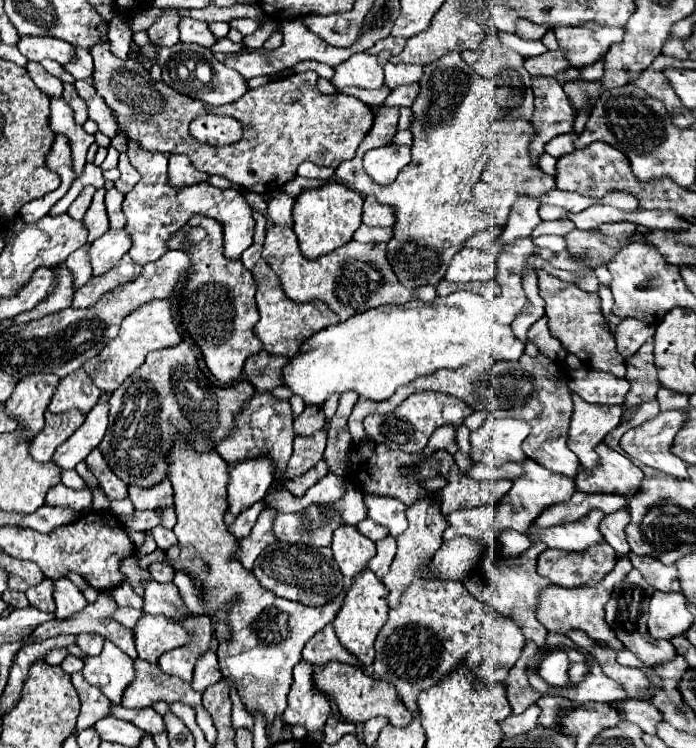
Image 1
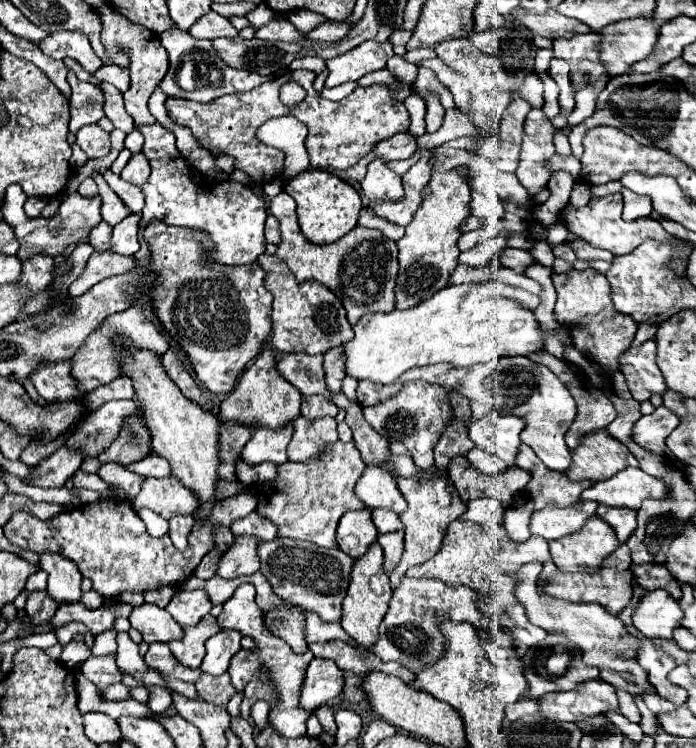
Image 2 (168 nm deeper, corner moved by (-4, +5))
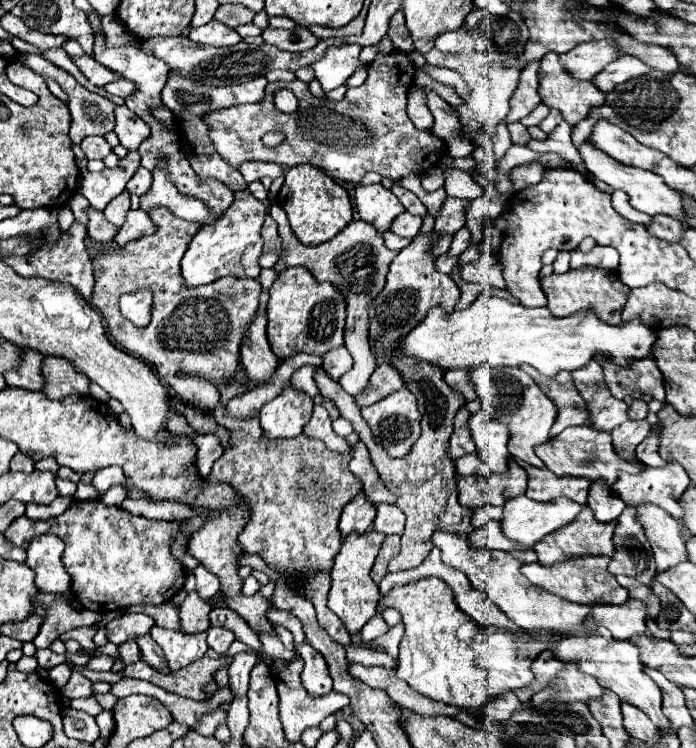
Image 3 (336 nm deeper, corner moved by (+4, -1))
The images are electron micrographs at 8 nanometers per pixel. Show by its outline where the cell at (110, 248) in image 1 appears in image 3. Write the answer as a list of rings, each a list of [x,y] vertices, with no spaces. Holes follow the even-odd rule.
[[[141,209],[129,211],[127,221],[119,229],[119,233],[115,235],[115,245],[125,247],[129,241],[135,241],[145,235],[153,235],[153,233],[155,233],[155,225],[145,211],[141,211]]]

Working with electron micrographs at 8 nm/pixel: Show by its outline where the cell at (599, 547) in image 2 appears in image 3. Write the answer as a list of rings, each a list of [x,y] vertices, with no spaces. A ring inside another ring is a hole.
[[[585,507],[571,525],[565,525],[565,529],[557,529],[557,533],[551,533],[543,541],[539,541],[533,547],[533,551],[537,553],[541,565],[555,565],[555,563],[561,563],[561,561],[567,561],[567,559],[573,559],[573,557],[587,557],[587,555],[611,557],[613,555],[611,537],[613,537],[615,525],[617,523],[613,523],[613,521],[611,523],[599,523],[593,517],[593,511],[589,507]]]

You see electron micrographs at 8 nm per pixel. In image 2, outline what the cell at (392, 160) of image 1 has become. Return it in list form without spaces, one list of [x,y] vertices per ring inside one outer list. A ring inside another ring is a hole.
[[[375,159],[369,165],[365,179],[361,181],[361,189],[369,201],[401,201],[403,199],[403,185],[401,177],[395,175],[383,159]]]

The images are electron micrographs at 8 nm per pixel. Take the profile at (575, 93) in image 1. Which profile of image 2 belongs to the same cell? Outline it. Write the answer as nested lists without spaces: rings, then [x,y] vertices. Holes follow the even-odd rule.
[[[557,131],[555,133],[555,153],[557,155],[563,155],[563,157],[569,157],[571,155],[569,141],[567,141],[567,135],[563,131]]]

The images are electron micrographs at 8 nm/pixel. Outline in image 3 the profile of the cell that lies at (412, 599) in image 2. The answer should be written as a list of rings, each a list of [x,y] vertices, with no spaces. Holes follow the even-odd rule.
[[[399,623],[399,625],[389,627],[389,631],[387,631],[385,635],[381,635],[381,637],[377,637],[375,641],[363,641],[363,639],[361,639],[361,635],[355,635],[355,637],[353,637],[353,641],[363,643],[363,645],[365,645],[365,647],[369,647],[369,649],[377,649],[377,647],[379,647],[379,649],[383,649],[385,653],[389,653],[389,655],[397,661],[403,631],[405,631],[405,625],[403,625],[403,623]]]

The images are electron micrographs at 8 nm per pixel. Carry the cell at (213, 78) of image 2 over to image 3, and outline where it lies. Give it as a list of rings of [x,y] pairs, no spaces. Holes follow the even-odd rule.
[[[177,71],[169,73],[169,79],[161,91],[161,101],[167,109],[173,111],[173,117],[179,125],[179,133],[181,133],[181,143],[183,143],[183,151],[193,167],[193,171],[205,179],[205,177],[215,177],[219,181],[223,181],[231,191],[241,191],[247,187],[245,179],[241,177],[241,173],[237,169],[233,169],[227,161],[221,159],[221,155],[213,149],[209,135],[207,135],[207,125],[203,125],[203,121],[199,119],[203,113],[209,113],[213,109],[221,109],[221,107],[231,107],[231,105],[241,105],[241,103],[257,103],[263,99],[263,91],[265,91],[267,79],[255,79],[249,83],[241,83],[241,85],[233,85],[233,87],[207,87],[201,85],[199,81],[195,81],[189,75],[179,75]]]

